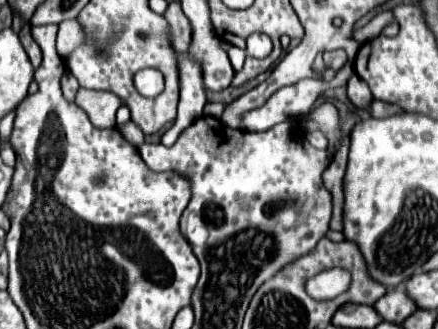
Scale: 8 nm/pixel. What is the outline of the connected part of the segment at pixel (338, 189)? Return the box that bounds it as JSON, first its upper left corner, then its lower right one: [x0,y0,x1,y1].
[325,137,349,231]

